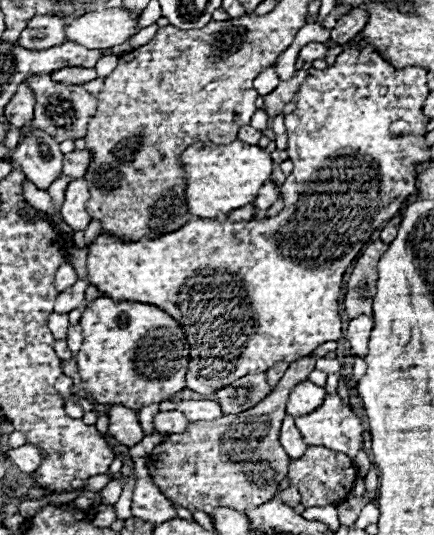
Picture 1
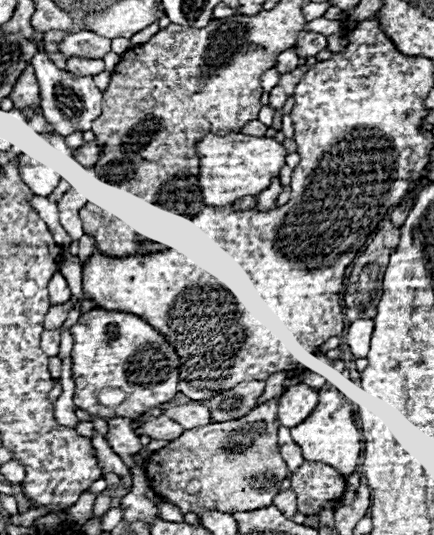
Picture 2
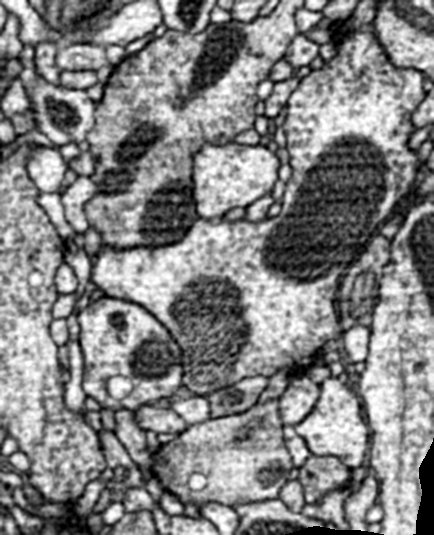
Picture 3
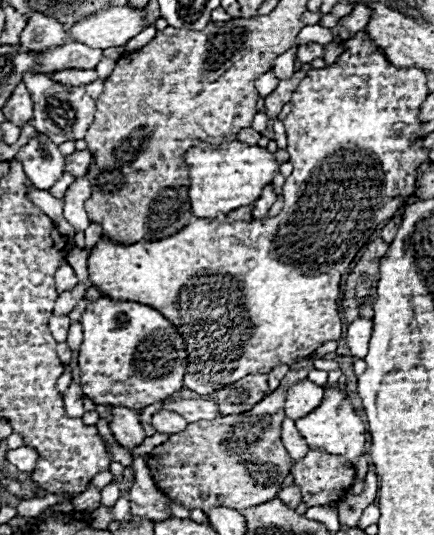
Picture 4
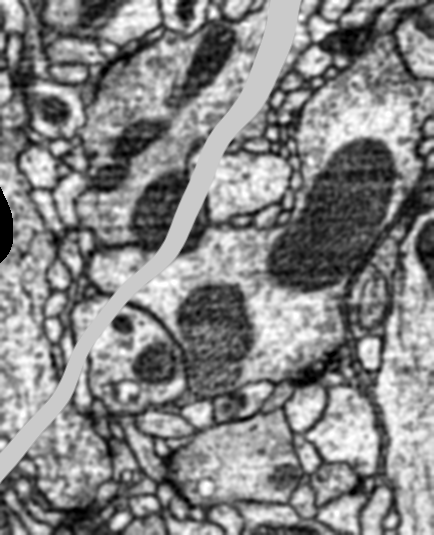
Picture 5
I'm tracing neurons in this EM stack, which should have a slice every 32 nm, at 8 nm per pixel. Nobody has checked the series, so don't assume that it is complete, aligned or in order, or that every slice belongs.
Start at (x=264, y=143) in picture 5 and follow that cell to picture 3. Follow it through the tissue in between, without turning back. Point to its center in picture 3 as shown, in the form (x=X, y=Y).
(x=247, y=138)

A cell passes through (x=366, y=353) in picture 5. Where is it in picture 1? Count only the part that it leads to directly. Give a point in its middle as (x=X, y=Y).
(x=360, y=328)

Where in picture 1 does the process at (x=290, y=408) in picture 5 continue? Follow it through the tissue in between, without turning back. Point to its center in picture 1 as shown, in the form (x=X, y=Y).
(x=307, y=397)

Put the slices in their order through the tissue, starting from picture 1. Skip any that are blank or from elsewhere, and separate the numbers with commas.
1, 4, 2, 3, 5

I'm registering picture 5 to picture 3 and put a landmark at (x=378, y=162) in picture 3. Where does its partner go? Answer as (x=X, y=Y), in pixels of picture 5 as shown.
(x=387, y=167)

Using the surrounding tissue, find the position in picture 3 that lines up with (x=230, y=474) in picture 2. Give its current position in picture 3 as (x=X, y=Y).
(x=234, y=468)

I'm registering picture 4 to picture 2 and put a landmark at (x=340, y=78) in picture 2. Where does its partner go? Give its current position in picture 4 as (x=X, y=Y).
(x=333, y=88)

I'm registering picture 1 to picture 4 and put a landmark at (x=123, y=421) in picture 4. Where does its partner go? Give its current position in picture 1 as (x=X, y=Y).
(x=123, y=421)

